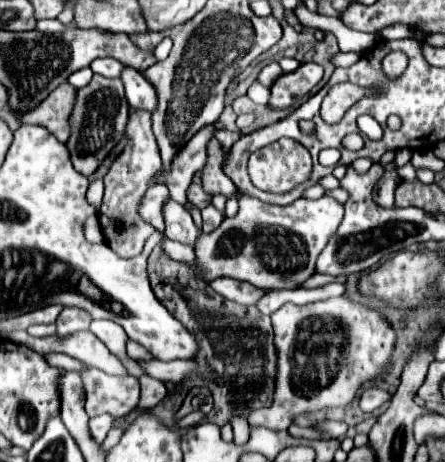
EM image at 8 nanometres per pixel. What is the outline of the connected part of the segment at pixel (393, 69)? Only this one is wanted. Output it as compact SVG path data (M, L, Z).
M401 50L391 52L391 54L385 56L385 60L383 60L383 70L385 70L385 74L387 74L389 78L395 78L395 76L403 74L405 68L407 68L407 56L405 56L405 52L401 52Z

